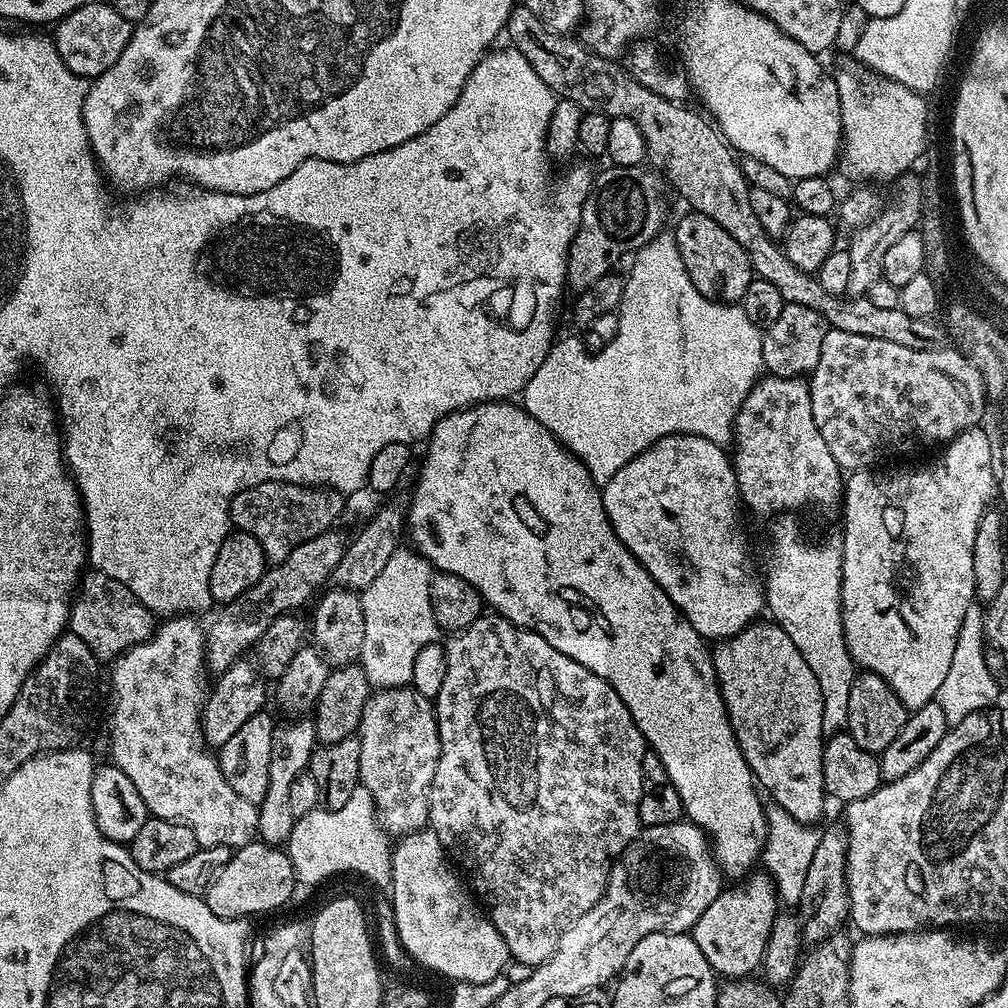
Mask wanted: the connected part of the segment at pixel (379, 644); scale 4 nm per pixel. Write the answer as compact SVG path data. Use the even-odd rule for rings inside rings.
M415 550L409 552L409 556L403 556L403 554L392 556L390 562L386 562L386 570L382 570L382 574L378 574L378 578L374 578L374 582L370 582L370 586L366 586L360 592L362 618L366 618L366 638L362 638L362 654L358 663L364 667L369 685L376 690L411 685L420 651L435 636L438 636L434 610L430 602L430 586L434 569L425 556Z

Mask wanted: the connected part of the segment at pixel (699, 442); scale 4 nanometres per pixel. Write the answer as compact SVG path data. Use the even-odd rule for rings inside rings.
M678 434L677 436L667 436L658 442L654 442L645 452L638 454L622 470L614 474L608 483L603 485L602 495L604 497L604 509L608 515L608 521L612 523L613 530L618 534L618 538L634 554L634 558L640 560L640 565L662 586L662 590L674 602L674 606L694 626L694 630L699 636L703 636L708 642L723 642L734 634L738 634L749 624L757 619L756 616L766 608L766 588L762 583L762 576L756 573L754 565L748 561L748 540L740 533L740 512L742 513L742 501L740 491L736 485L736 472L732 469L732 462L729 453L721 445L710 442L710 438L702 438L694 434Z

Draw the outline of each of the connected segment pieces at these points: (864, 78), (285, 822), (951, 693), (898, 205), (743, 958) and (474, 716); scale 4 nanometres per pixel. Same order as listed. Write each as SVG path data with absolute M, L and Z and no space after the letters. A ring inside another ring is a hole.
M851 62L840 73L835 73L834 79L838 86L838 98L840 99L840 113L842 114L842 126L844 127L844 139L842 141L842 151L838 157L839 167L844 167L844 172L848 176L853 176L856 182L876 182L872 180L888 180L899 177L901 174L907 173L908 168L920 155L924 152L924 139L928 136L928 104L921 93L910 90L906 86L902 86L898 82L894 82L890 78L885 76L879 76L874 70L865 68L863 64L859 62Z
M292 718L275 729L270 746L270 782L266 782L266 798L258 805L256 830L259 839L265 844L287 845L290 834L296 825L296 815L290 806L290 785L298 774L307 772L308 763L318 747L316 721L312 718Z
M973 602L967 608L966 615L962 620L949 673L946 674L945 681L939 686L935 699L935 703L945 711L949 727L957 725L958 722L966 718L967 714L993 707L999 701L997 700L998 684L996 680L995 673L989 669L986 655L983 607L979 603Z
M904 174L895 184L896 193L893 194L892 201L889 204L887 201L870 223L855 229L851 233L852 241L847 241L846 247L850 254L850 286L847 290L849 297L863 297L870 290L870 286L874 286L874 282L881 280L882 257L886 255L886 250L890 250L891 244L898 242L902 234L913 231L920 223L923 194L919 179L915 175Z
M749 875L729 892L728 889L721 891L720 896L706 906L706 914L698 918L690 933L717 977L748 978L764 963L770 930L778 915L778 895L770 875L756 875Z
M482 614L469 628L463 628L449 640L452 641L444 652L444 664L448 669L440 680L440 693L434 696L440 757L438 770L434 770L434 782L428 790L428 822L431 831L436 833L445 852L458 865L471 891L486 909L488 919L498 934L502 934L509 957L515 963L517 960L527 966L545 964L550 954L554 954L562 934L566 934L566 930L570 930L570 926L602 898L608 885L608 875L612 873L612 865L642 831L638 806L644 793L644 735L638 730L622 698L618 698L616 691L605 680L598 678L598 674L574 662L574 658L554 650L554 646L550 646L550 642L546 642L546 638L537 632L511 624L505 616Z

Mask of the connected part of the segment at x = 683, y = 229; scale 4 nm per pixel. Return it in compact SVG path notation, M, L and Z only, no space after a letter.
M686 212L674 227L674 235L680 257L686 266L686 274L690 274L690 282L694 282L694 286L706 298L718 300L721 304L737 303L746 286L750 286L754 279L746 250L714 219L701 212Z

